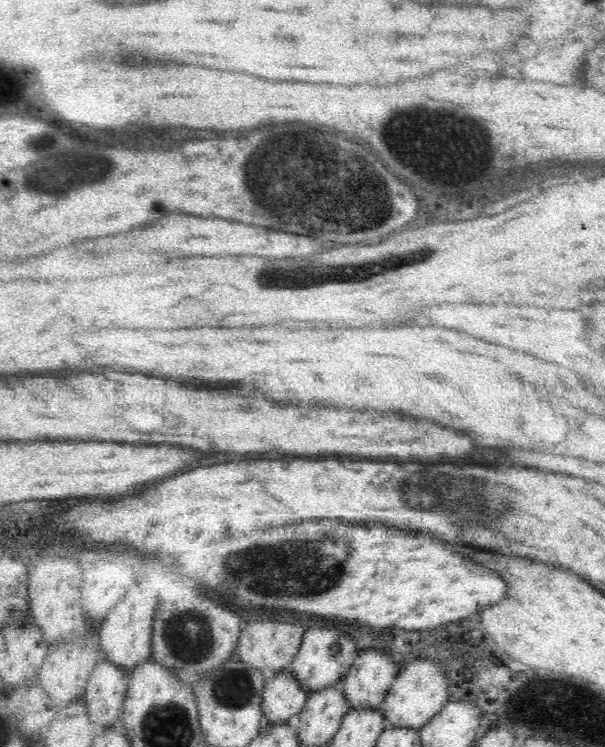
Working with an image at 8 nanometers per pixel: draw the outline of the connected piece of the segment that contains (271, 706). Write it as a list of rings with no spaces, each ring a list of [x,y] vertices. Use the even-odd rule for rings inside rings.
[[[290,668],[272,673],[263,679],[261,707],[264,721],[276,726],[292,719],[304,708],[309,693],[302,690]]]

